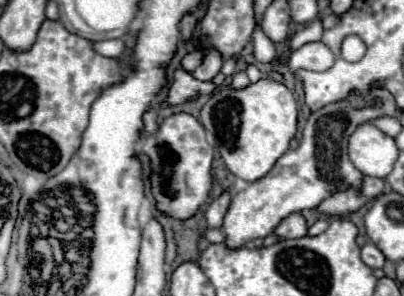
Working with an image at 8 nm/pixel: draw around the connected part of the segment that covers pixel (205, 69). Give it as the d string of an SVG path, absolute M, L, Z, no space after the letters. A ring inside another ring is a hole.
M206 51L206 59L204 63L192 73L198 81L212 81L218 71L222 67L222 59L220 59L220 53L218 51Z

